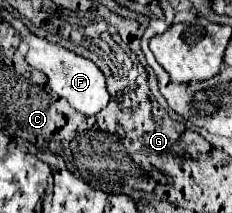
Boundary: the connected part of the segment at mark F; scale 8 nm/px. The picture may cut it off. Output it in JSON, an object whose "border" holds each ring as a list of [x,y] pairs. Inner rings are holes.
{"border":[[[21,23],[21,39],[27,41],[27,45],[29,45],[29,57],[25,57],[27,63],[33,69],[37,69],[37,71],[41,71],[41,73],[47,75],[49,87],[59,97],[65,97],[73,109],[77,109],[79,113],[83,113],[87,117],[95,117],[99,111],[103,111],[109,105],[111,95],[109,95],[109,91],[105,87],[105,75],[101,73],[101,69],[93,61],[83,59],[83,57],[79,57],[79,55],[63,49],[61,45],[49,43],[47,39],[37,37],[29,29],[23,29],[23,27],[25,25]]]}

